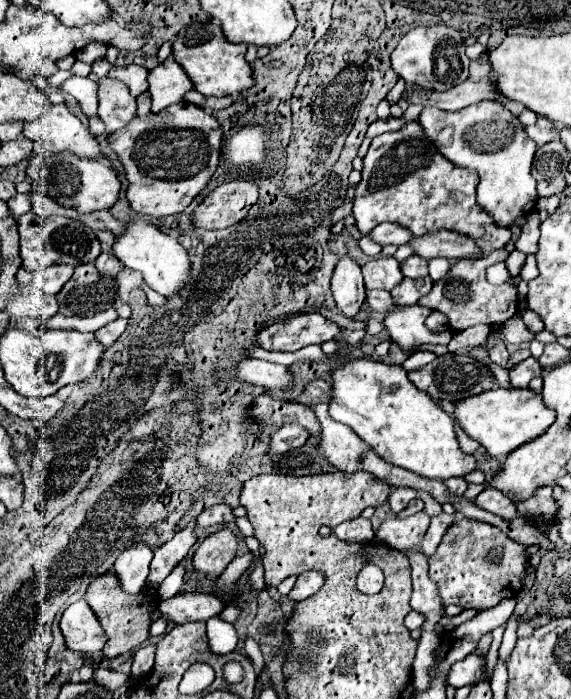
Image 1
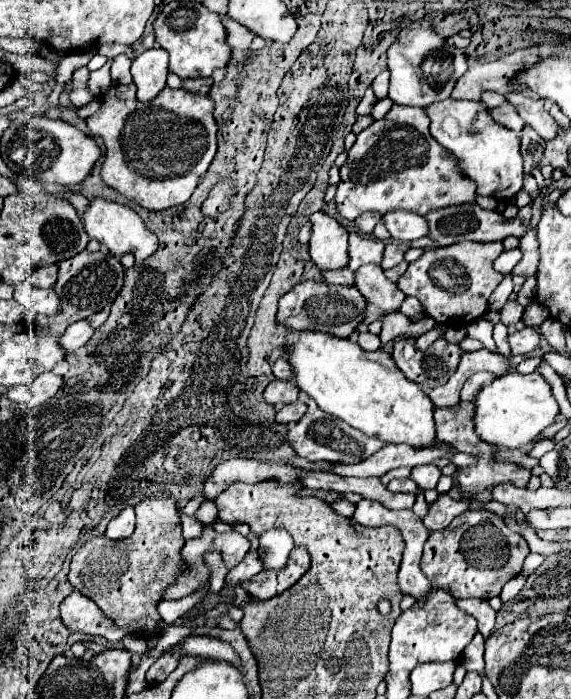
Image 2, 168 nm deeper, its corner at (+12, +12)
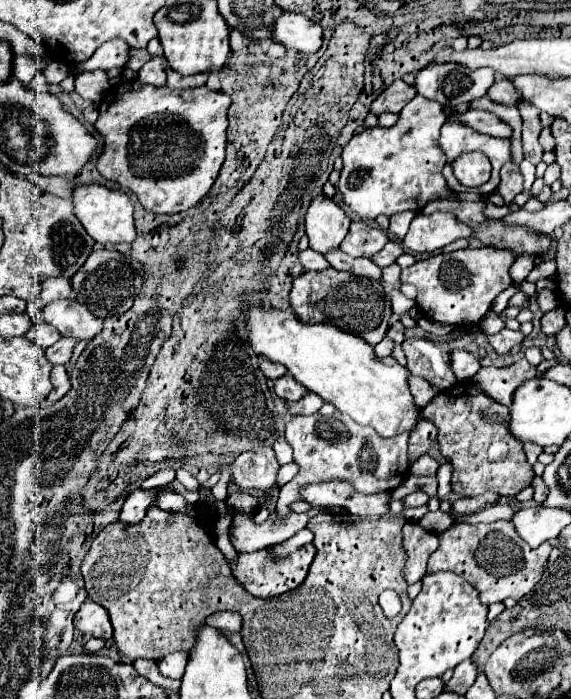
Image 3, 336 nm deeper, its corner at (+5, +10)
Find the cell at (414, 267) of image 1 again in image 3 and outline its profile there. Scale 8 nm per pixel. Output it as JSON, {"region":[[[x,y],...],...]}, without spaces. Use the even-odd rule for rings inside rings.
{"region":[[[387,242],[387,246],[385,246],[381,252],[377,252],[375,256],[371,256],[371,260],[373,260],[379,268],[387,268],[387,266],[395,264],[401,254],[403,254],[403,248],[401,248],[397,242]]]}

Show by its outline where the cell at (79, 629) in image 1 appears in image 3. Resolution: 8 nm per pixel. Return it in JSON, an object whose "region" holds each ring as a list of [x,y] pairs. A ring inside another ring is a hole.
{"region":[[[85,600],[81,604],[73,622],[75,622],[75,628],[85,636],[95,636],[101,640],[113,638],[113,628],[111,628],[107,610],[91,600]]]}

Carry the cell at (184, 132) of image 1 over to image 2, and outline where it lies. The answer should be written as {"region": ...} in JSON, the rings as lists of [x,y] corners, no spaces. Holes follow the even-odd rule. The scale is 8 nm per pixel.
{"region":[[[134,84],[110,86],[102,96],[100,110],[86,120],[90,132],[100,136],[106,146],[102,180],[148,210],[184,204],[216,154],[218,128],[212,112],[214,102],[210,96],[192,94],[182,88],[174,90],[166,86],[154,100],[140,102]]]}

